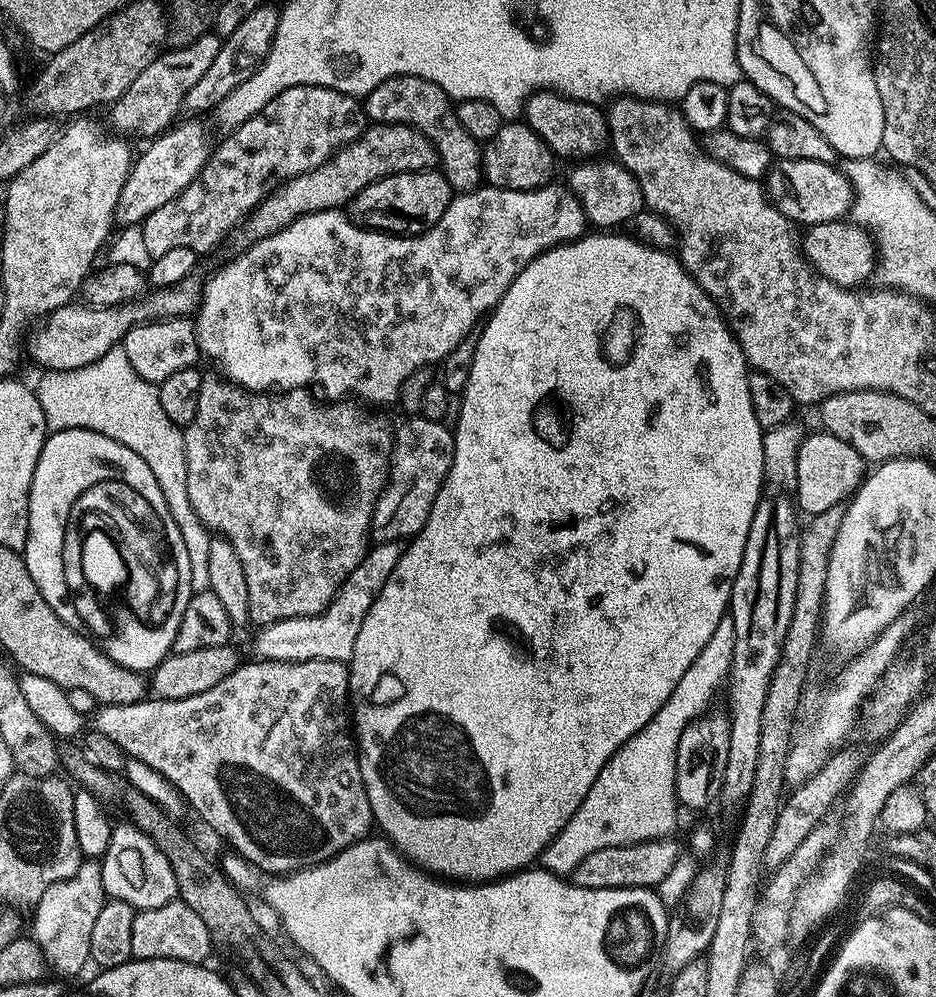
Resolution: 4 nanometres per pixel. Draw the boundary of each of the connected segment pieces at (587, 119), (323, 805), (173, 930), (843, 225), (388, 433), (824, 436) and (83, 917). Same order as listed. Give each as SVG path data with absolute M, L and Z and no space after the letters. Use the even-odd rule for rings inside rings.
M537 90L528 97L527 104L524 105L522 113L523 119L528 127L532 128L540 137L542 142L557 157L560 156L580 156L576 158L592 158L600 152L609 143L608 122L605 113L597 105L587 104L581 100L570 100L567 96L555 90Z
M253 659L253 664L241 663L229 676L218 685L202 694L182 698L178 701L145 698L130 706L105 704L97 707L94 713L94 731L106 734L110 742L118 742L125 756L146 762L150 770L158 770L184 797L187 807L193 808L222 839L228 840L233 853L243 856L249 865L261 868L268 874L287 874L301 868L311 868L337 856L351 844L365 839L368 831L373 831L374 821L370 810L370 798L366 798L366 786L362 782L362 770L358 755L358 744L354 739L354 724L350 719L350 693L348 690L349 665L343 660L307 660L306 662L278 662L277 660Z
M179 898L171 900L166 906L157 908L141 908L134 918L131 927L130 950L138 960L150 958L170 958L191 964L204 964L207 956L214 949L214 941L210 930L206 930L206 922L190 910Z
M848 218L811 225L803 233L802 247L812 267L843 288L856 290L867 285L864 283L871 278L872 271L875 273L878 268L878 247L873 233L865 225Z
M205 378L202 382L198 394L198 414L194 414L194 422L190 422L184 429L186 490L190 490L190 506L194 506L194 514L198 514L198 518L207 528L229 540L234 550L238 550L238 558L242 558L242 570L246 570L246 587L250 590L248 619L253 625L256 623L256 626L263 626L272 624L276 620L318 614L332 601L342 582L350 578L354 566L362 562L364 553L370 547L372 511L388 479L393 429L391 427L388 429L382 421L374 420L370 416L356 416L354 409L340 408L344 406L336 402L318 406L304 390L293 390L283 396L269 396L245 392L223 379L215 379Z
M816 430L816 433L805 435L800 442L797 457L795 459L795 478L792 481L794 491L794 502L797 509L808 516L813 516L826 510L827 507L834 506L835 502L845 501L852 493L859 488L866 472L866 462L862 459L852 446L846 444L840 438L834 438L822 430Z
M85 859L70 878L56 882L34 905L31 939L36 941L45 965L60 976L76 976L89 963L90 933L106 897L99 863Z

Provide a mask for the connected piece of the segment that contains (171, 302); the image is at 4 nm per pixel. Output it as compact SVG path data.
M195 275L186 277L173 288L158 288L147 293L146 298L131 304L121 304L117 308L93 308L84 302L73 302L54 310L43 317L27 333L26 356L40 367L50 372L78 370L98 362L102 354L109 352L123 341L124 335L136 324L149 320L170 320L188 318L200 307L201 281Z

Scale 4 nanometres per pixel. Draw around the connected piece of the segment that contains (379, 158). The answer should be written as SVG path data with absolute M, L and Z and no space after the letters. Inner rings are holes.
M373 123L365 127L364 133L352 144L346 145L336 153L332 159L314 171L307 172L302 176L297 176L294 180L289 180L287 184L278 188L263 204L252 212L246 222L248 228L248 240L255 242L282 230L294 222L299 216L305 216L311 212L330 212L340 210L345 207L355 196L366 186L378 182L387 176L394 174L406 174L407 172L427 172L435 169L438 164L436 148L429 140L410 124L378 124Z

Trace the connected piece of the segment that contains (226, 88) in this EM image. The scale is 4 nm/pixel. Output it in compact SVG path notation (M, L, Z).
M262 2L258 6L258 10L254 10L254 14L249 14L242 21L242 26L238 26L238 30L223 37L213 64L206 69L206 74L202 74L202 78L198 78L194 90L190 90L190 94L186 94L184 108L192 111L189 112L192 114L211 113L220 105L222 98L226 98L226 94L230 94L230 90L234 90L234 86L242 86L242 82L246 82L246 78L250 78L250 74L254 74L266 62L276 37L279 21L280 8L277 5Z

